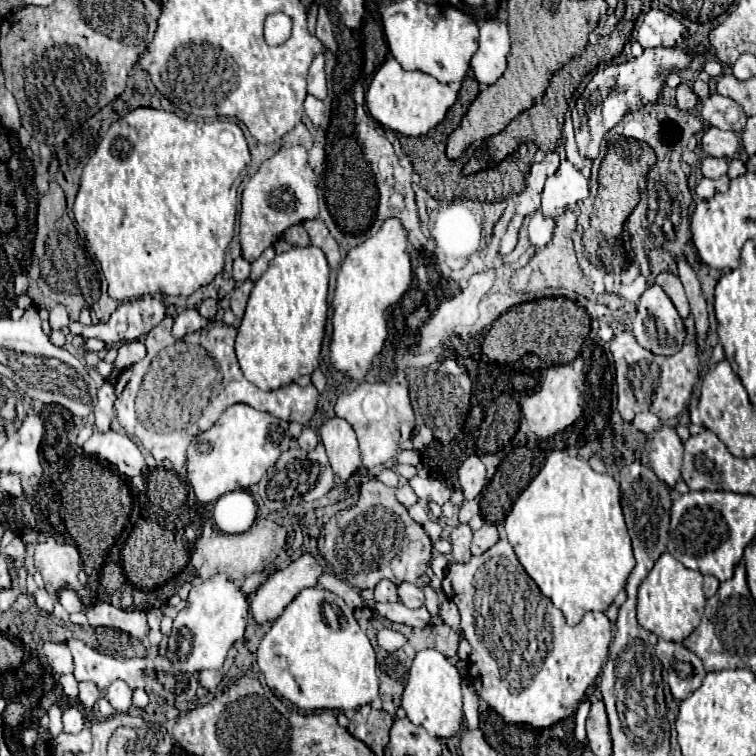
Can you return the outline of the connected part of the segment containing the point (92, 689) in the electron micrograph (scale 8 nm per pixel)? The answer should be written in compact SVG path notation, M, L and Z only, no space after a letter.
M82 682L80 684L80 694L78 694L78 700L80 700L80 704L84 706L84 708L92 708L95 702L99 698L99 691L95 684L92 682Z

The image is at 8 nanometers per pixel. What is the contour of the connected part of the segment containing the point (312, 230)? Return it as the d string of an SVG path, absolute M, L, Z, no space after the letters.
M306 220L302 226L308 232L310 242L326 254L330 268L336 268L340 264L340 250L338 250L338 244L334 242L332 234L326 230L326 226L320 220Z

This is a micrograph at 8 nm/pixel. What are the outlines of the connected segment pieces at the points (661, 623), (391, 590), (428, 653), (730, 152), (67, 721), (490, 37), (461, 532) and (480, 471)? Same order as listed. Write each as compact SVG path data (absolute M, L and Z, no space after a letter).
M664 552L638 588L638 622L658 638L682 642L700 624L702 611L699 609L705 604L702 574L682 566L670 552Z
M390 580L378 582L378 586L374 588L374 596L376 596L376 602L398 602L396 584Z
M422 650L416 654L410 678L404 688L402 696L402 708L410 722L424 726L430 736L436 738L452 738L462 728L462 690L460 690L460 674L456 666L444 658L436 650Z
M712 126L702 138L702 150L716 158L732 158L738 150L738 136L736 132L726 132Z
M76 706L66 708L66 710L64 710L62 720L64 720L64 732L70 732L70 734L80 732L80 730L84 728L84 724L86 724L84 714L82 714L82 712L80 712L80 708L76 708Z
M488 18L480 22L480 48L470 60L474 78L480 84L494 84L506 70L506 56L510 52L508 26L502 18Z
M458 524L452 534L452 560L456 562L468 562L470 560L470 540L472 540L472 528L468 524Z
M470 456L462 462L460 470L458 470L458 480L460 480L460 486L464 490L464 498L466 500L472 500L476 498L484 486L486 486L486 466L484 462L478 458L478 456Z

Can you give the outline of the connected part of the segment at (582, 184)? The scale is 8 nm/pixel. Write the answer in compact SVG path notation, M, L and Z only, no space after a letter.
M562 160L558 170L546 178L538 210L544 218L556 218L564 208L584 198L588 198L588 180L568 160Z

